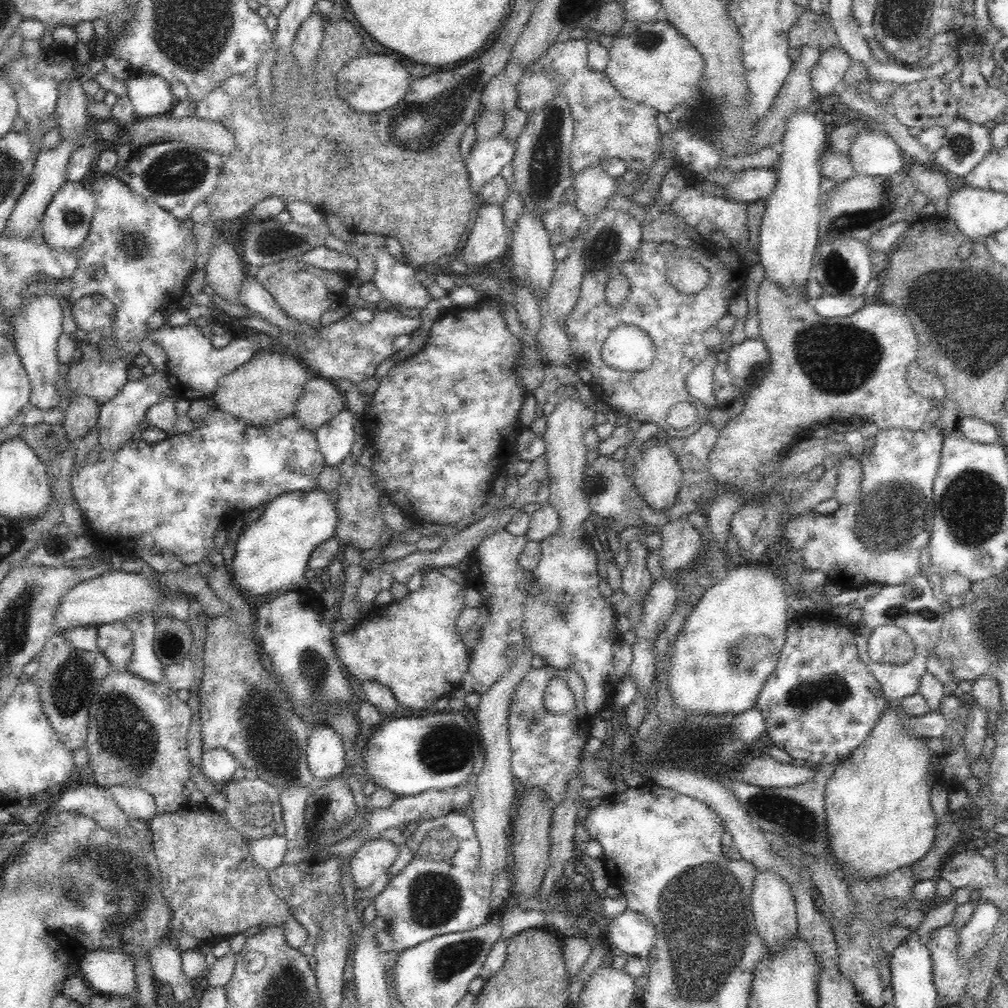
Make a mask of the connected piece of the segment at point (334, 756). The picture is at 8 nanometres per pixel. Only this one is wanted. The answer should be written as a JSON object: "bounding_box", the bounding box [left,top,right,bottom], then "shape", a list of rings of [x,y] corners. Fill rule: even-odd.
{"bounding_box":[305,726,347,780],"shape":[[[318,726],[310,734],[305,750],[307,766],[316,780],[324,780],[341,775],[347,766],[344,756],[344,741],[335,728]]]}

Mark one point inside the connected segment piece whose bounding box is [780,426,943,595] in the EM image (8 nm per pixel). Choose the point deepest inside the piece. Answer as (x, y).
(884, 539)

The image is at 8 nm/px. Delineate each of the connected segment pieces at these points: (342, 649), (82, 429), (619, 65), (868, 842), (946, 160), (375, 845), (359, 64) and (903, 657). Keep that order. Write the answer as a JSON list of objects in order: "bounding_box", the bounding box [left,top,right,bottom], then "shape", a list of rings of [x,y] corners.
[{"bounding_box":[334,569,470,710],"shape":[[[438,569],[423,571],[422,578],[422,586],[410,592],[406,598],[384,605],[369,606],[350,631],[335,638],[334,651],[340,665],[344,666],[351,676],[362,680],[362,683],[372,680],[386,686],[400,706],[433,710],[433,705],[440,698],[450,696],[452,691],[461,688],[462,679],[468,673],[470,650],[463,643],[457,628],[460,611],[466,607],[466,586],[448,579]]]},{"bounding_box":[63,396,101,442],"shape":[[[76,396],[70,400],[64,412],[63,428],[66,439],[74,442],[97,428],[101,405],[88,396]]]},{"bounding_box":[605,17,704,114],"shape":[[[660,17],[641,22],[628,36],[614,35],[605,73],[624,98],[668,114],[693,93],[704,65],[698,49],[672,23]]]},{"bounding_box":[824,705,937,878],"shape":[[[896,705],[886,710],[880,718],[880,722],[876,724],[874,730],[866,737],[866,740],[852,751],[848,759],[838,764],[835,774],[832,774],[828,784],[826,784],[824,793],[824,808],[826,822],[828,824],[828,842],[830,842],[830,854],[834,856],[834,860],[838,862],[838,866],[844,870],[844,874],[856,876],[856,878],[876,878],[876,876],[884,876],[888,872],[894,872],[904,866],[911,866],[920,860],[930,849],[934,842],[937,820],[931,805],[930,787],[935,778],[932,775],[931,758],[932,753],[928,742],[924,742],[924,738],[916,738],[905,733],[903,725],[904,715],[900,712]]]},{"bounding_box":[936,117,994,182],"shape":[[[958,117],[945,128],[942,147],[937,151],[936,166],[959,182],[994,150],[992,142],[992,130]]]},{"bounding_box":[349,839,399,890],"shape":[[[386,839],[364,841],[349,860],[355,888],[366,890],[376,878],[384,876],[398,853],[399,847]]]},{"bounding_box":[336,54,412,114],"shape":[[[367,54],[354,57],[340,68],[336,77],[337,97],[352,110],[360,113],[376,114],[396,106],[406,94],[412,82],[406,68],[384,54]]]},{"bounding_box":[868,624,917,664],"shape":[[[894,624],[878,626],[868,640],[868,657],[879,664],[907,664],[917,654],[912,638]]]}]

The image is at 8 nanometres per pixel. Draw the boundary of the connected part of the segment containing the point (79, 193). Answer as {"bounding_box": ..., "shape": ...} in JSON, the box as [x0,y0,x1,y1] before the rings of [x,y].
{"bounding_box":[42,183,95,250],"shape":[[[65,183],[46,210],[42,232],[45,243],[54,250],[78,250],[91,230],[95,208],[95,198],[90,190],[80,183]]]}

